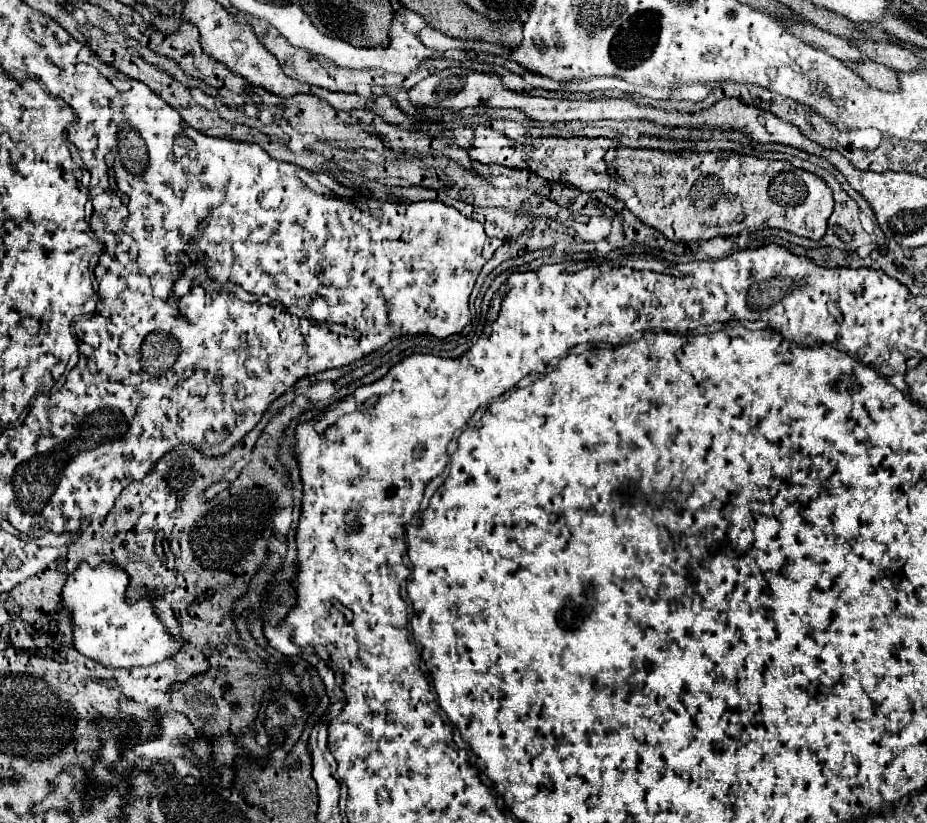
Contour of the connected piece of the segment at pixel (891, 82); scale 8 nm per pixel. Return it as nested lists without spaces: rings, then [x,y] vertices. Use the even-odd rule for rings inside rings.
[[[860,61],[860,65],[854,65],[854,73],[864,79],[868,85],[882,89],[882,91],[894,91],[898,87],[896,71],[888,69],[886,65],[874,63],[874,61]]]

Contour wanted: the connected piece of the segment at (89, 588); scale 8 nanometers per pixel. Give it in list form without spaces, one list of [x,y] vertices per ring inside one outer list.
[[[80,563],[80,567],[68,577],[62,593],[64,607],[72,611],[74,647],[104,667],[130,669],[168,659],[180,649],[180,643],[174,641],[160,625],[148,599],[134,605],[124,601],[126,587],[128,575],[122,569],[108,563],[92,569],[88,563]]]

